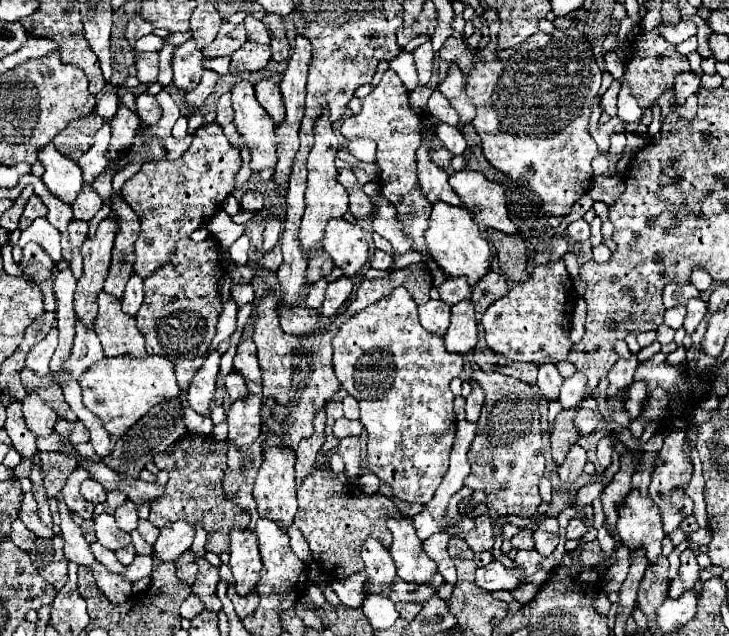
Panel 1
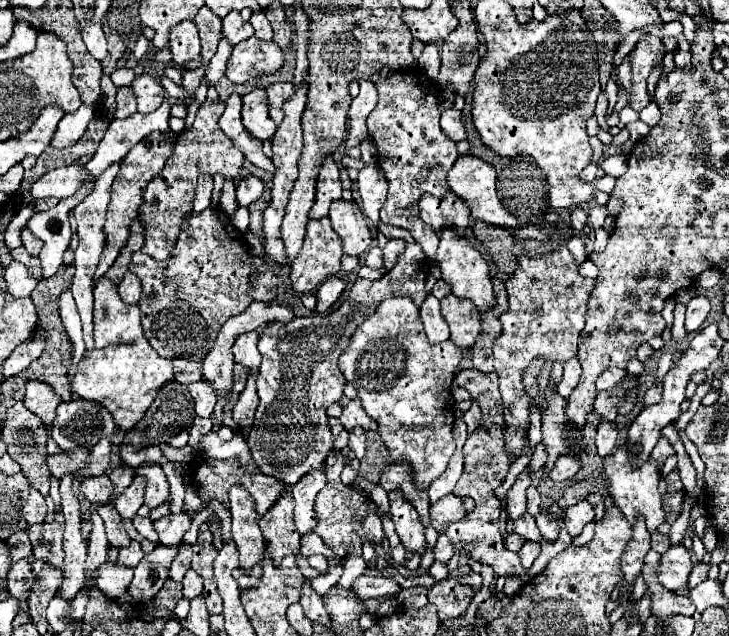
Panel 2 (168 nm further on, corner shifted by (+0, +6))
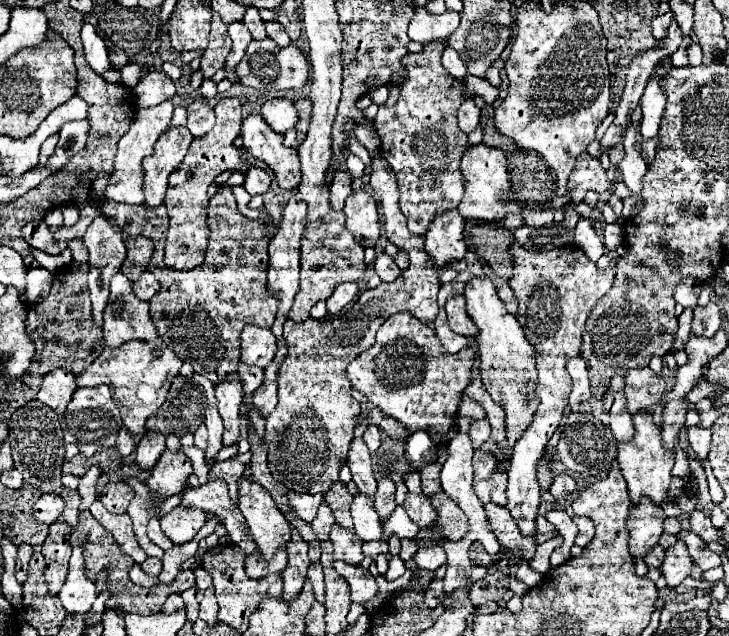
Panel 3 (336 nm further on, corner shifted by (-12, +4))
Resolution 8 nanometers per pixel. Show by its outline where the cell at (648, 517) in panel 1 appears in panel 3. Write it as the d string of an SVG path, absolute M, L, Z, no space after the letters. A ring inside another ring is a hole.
M636 412L634 416L636 432L628 444L618 446L618 466L622 468L622 474L628 484L630 500L636 504L642 496L648 496L652 502L662 502L666 498L668 486L670 486L670 470L674 466L674 452L666 450L662 444L660 428L656 428L650 412Z

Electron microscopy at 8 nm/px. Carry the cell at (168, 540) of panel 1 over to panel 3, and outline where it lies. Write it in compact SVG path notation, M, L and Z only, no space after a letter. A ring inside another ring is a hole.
M176 506L168 514L160 518L162 532L174 542L174 544L184 544L190 542L198 530L206 524L208 516L206 512L200 512L200 508L184 508Z

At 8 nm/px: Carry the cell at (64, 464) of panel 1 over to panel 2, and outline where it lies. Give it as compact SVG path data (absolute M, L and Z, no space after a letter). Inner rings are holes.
M76 448L74 452L60 452L60 454L52 454L46 458L50 474L60 480L64 474L72 474L86 458L86 450L84 448Z

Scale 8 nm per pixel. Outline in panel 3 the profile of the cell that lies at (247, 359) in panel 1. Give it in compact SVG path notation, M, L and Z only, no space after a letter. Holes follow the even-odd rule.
M248 324L240 334L240 348L242 348L240 360L244 364L266 368L276 354L276 338L272 336L270 328Z

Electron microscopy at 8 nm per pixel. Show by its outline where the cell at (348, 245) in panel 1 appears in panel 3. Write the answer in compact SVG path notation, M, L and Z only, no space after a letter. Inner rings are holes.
M352 192L344 206L346 228L354 234L354 238L364 246L376 246L380 238L380 218L376 200L366 192Z

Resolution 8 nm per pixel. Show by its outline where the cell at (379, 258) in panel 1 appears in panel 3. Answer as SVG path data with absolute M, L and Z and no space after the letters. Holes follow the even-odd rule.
M380 252L374 260L374 272L380 276L382 282L392 282L400 274L400 268L386 252Z

